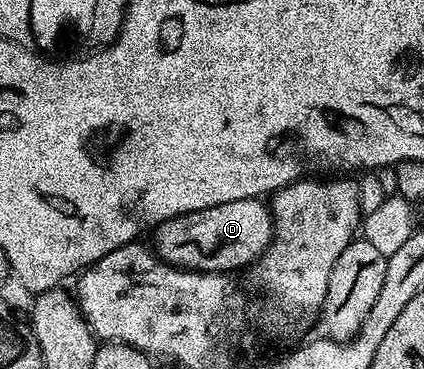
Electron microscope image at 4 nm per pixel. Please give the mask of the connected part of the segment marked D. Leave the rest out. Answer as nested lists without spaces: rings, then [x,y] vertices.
[[[260,198],[227,201],[223,205],[215,205],[207,209],[199,209],[191,213],[183,213],[179,217],[171,217],[158,227],[152,228],[152,250],[165,263],[173,267],[183,267],[186,271],[215,271],[218,273],[234,273],[240,267],[248,268],[257,262],[257,258],[269,247],[273,239],[273,212],[268,202]]]

